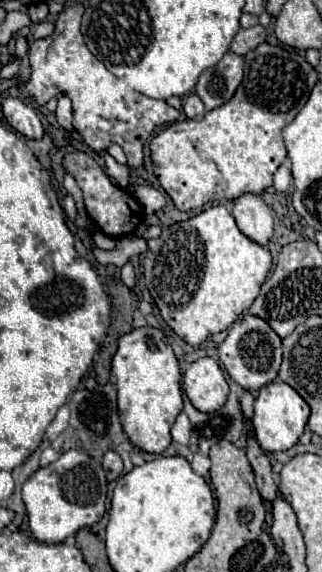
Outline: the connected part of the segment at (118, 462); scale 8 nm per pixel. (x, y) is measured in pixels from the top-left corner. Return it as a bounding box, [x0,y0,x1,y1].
[102,450,122,482]

